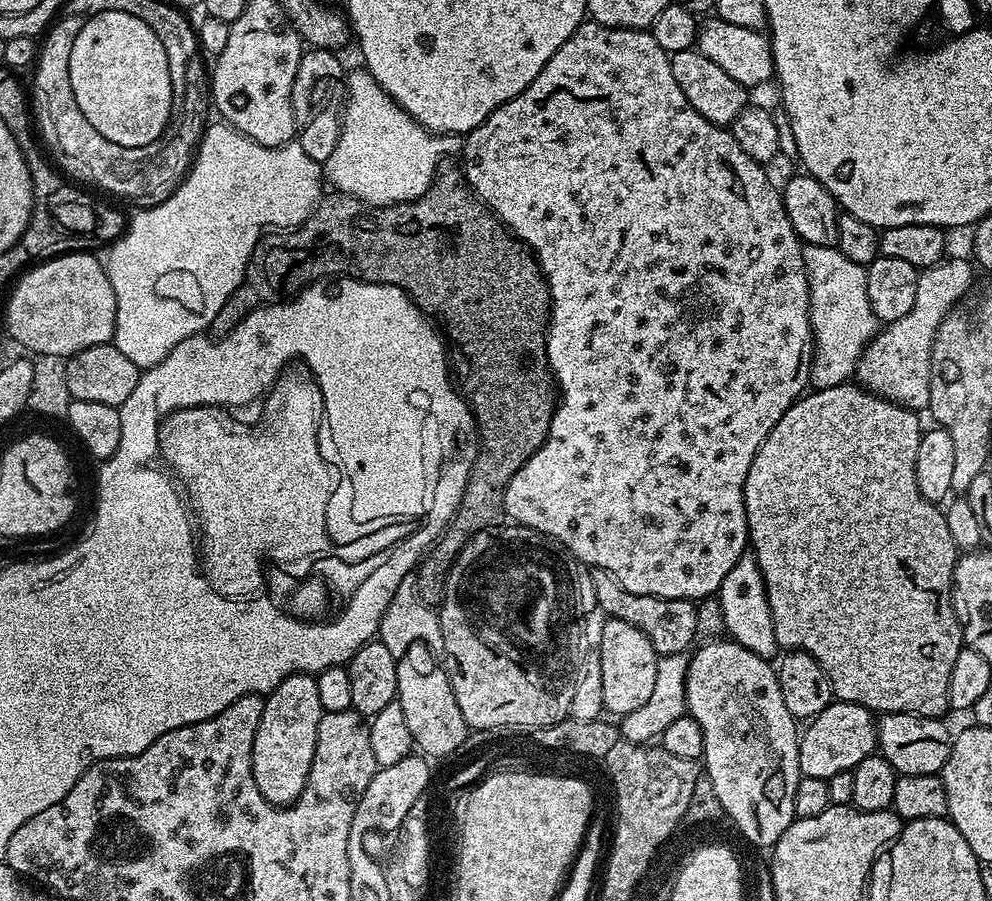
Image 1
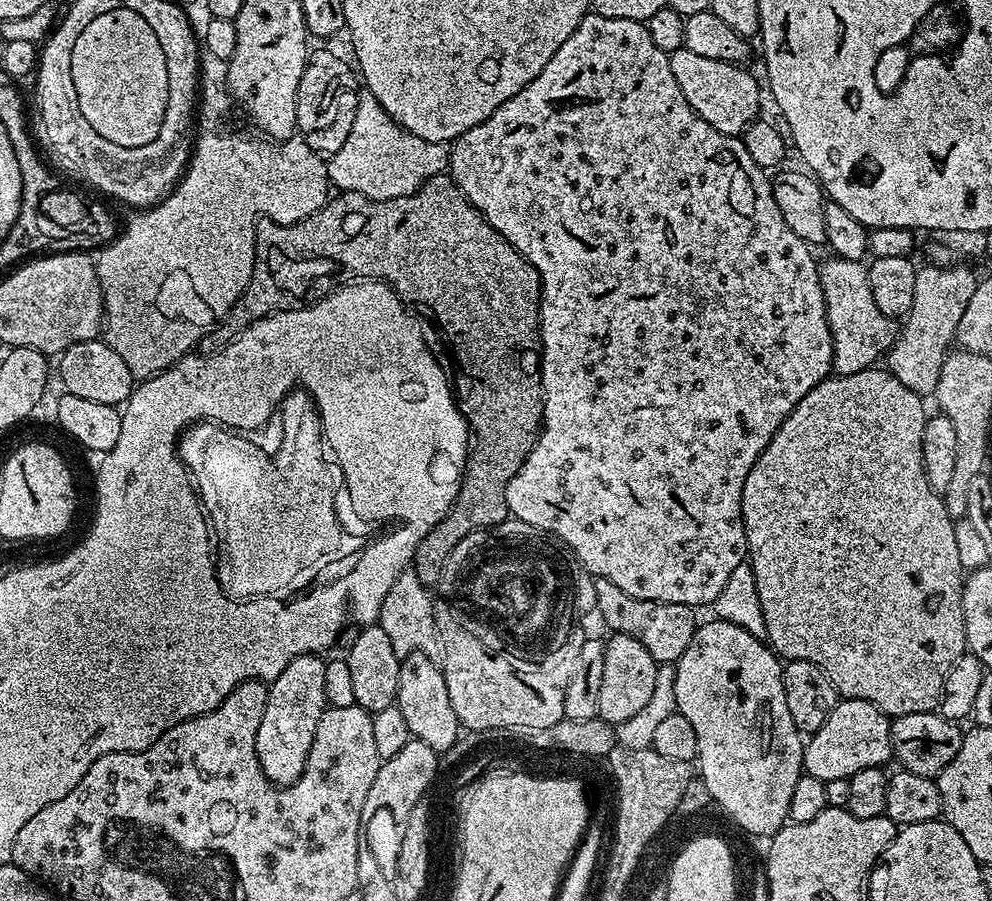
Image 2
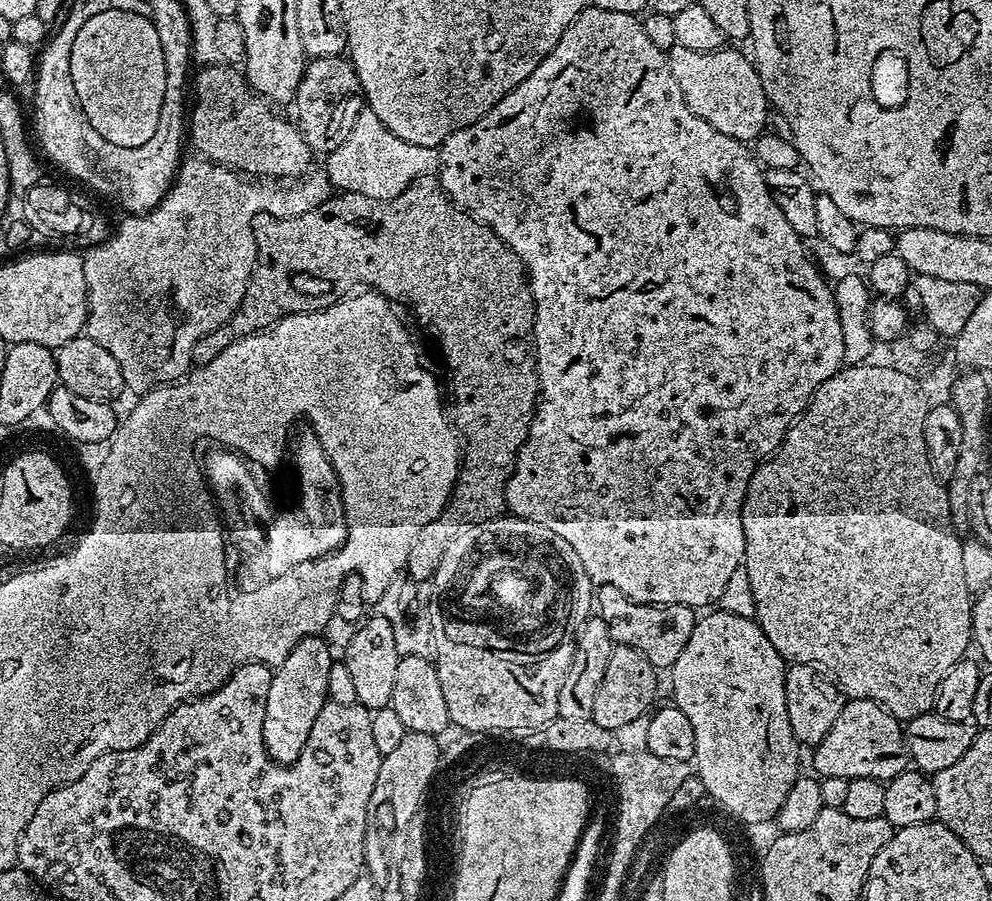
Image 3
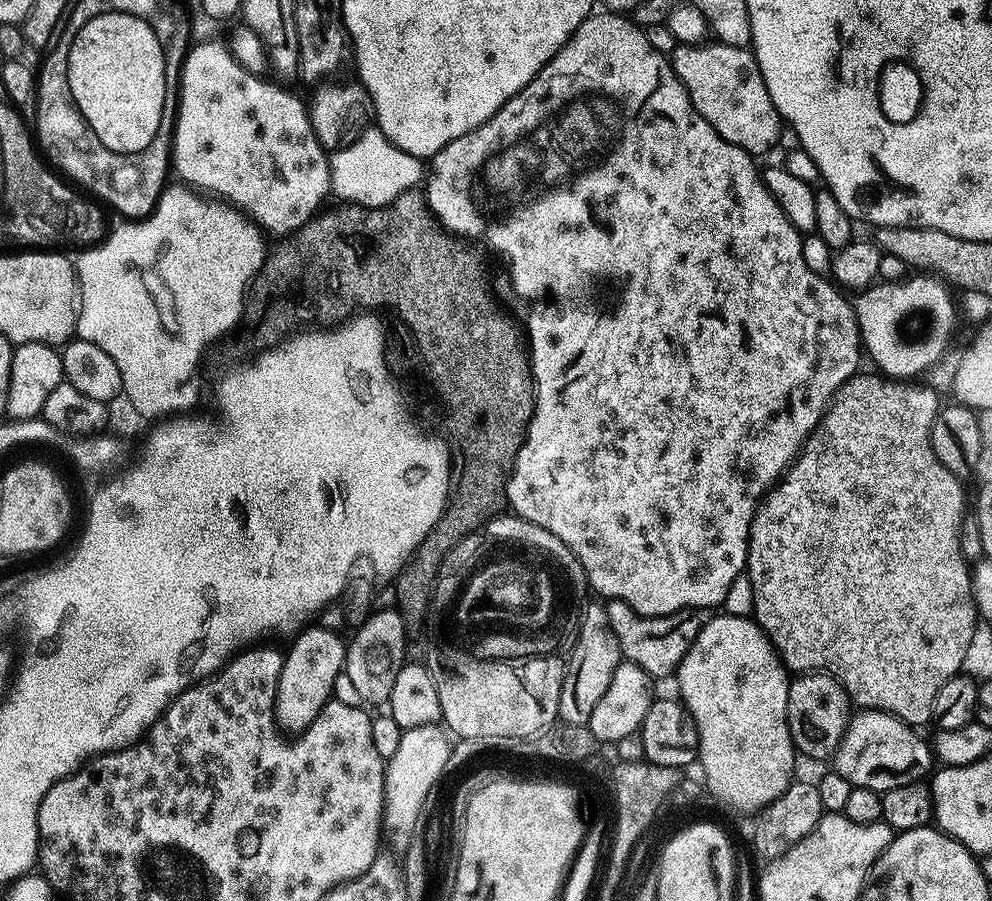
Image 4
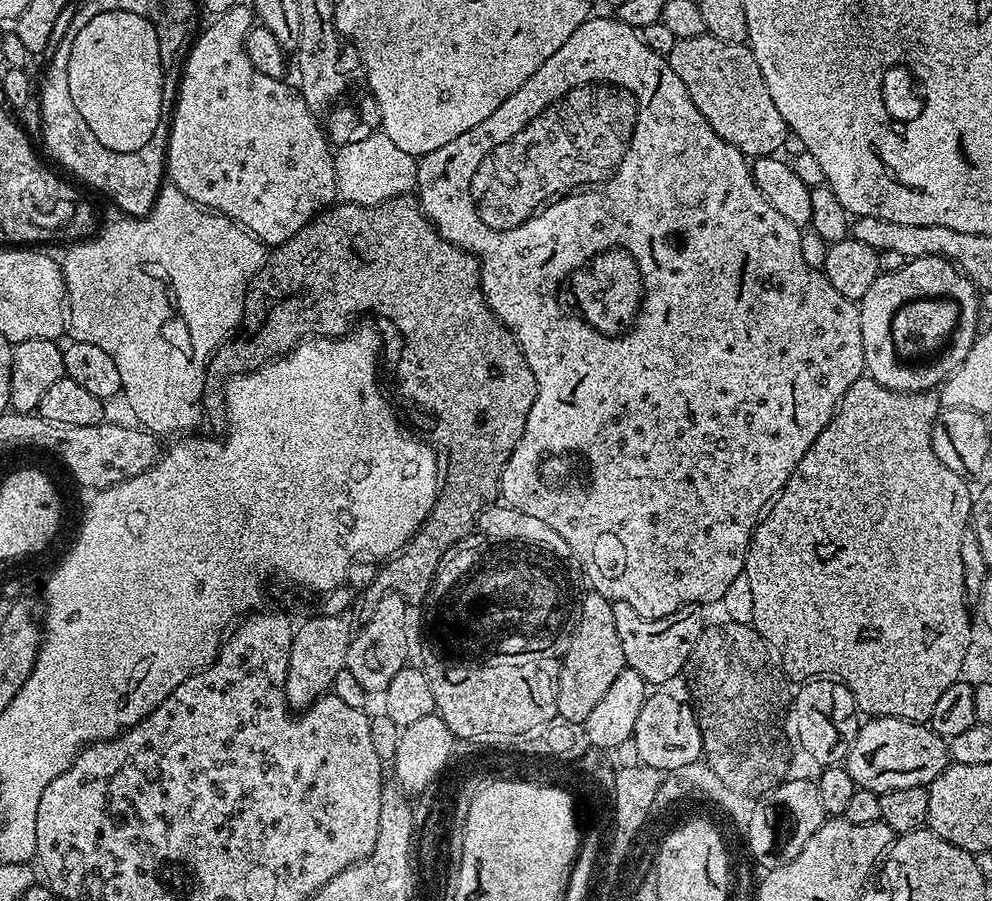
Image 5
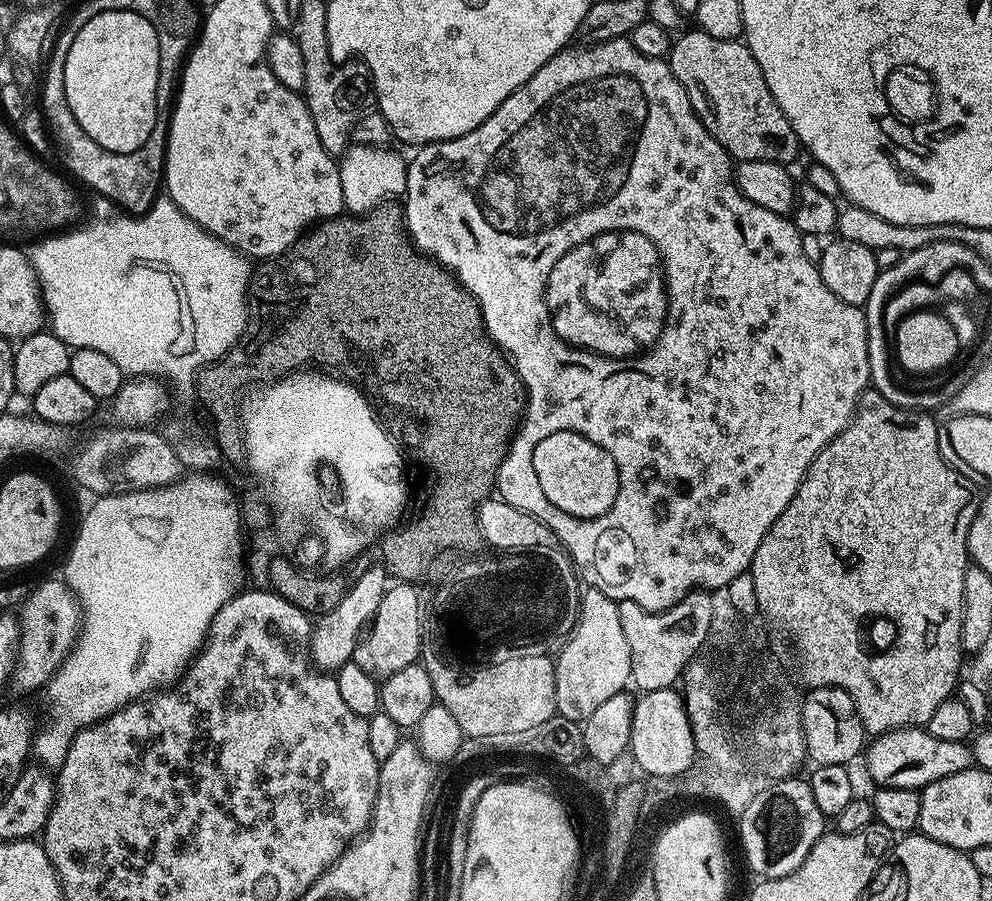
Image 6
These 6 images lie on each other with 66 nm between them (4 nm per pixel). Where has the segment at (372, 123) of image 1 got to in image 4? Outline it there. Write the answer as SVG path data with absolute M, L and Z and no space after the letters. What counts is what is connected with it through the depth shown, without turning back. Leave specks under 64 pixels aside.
M375 126L365 127L358 139L350 142L350 146L335 149L331 153L332 191L337 201L350 204L361 204L363 208L381 208L398 194L411 192L416 184L425 179L426 164L421 157L406 154L406 150L398 150Z

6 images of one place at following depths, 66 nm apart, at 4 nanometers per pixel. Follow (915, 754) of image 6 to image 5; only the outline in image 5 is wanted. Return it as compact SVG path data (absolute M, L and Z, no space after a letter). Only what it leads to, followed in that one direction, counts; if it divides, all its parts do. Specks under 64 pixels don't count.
M877 716L865 721L857 727L848 745L848 755L842 761L857 788L882 793L902 790L905 786L927 786L948 767L949 745L927 723L893 716Z

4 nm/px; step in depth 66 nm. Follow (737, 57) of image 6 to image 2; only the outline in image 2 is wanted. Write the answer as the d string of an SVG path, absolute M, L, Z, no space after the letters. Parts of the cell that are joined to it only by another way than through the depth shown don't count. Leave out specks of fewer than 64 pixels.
M680 47L678 50L668 53L668 58L670 62L671 73L674 74L675 81L678 82L678 87L682 90L682 95L686 98L686 102L702 117L704 121L710 126L714 126L714 130L718 130L722 134L727 136L740 136L743 134L747 128L754 123L758 117L761 115L760 112L760 88L762 92L762 84L755 80L750 73L747 72L747 67L741 66L739 64L731 64L730 62L718 62L718 58L701 58L699 54L694 54L694 50L689 48Z

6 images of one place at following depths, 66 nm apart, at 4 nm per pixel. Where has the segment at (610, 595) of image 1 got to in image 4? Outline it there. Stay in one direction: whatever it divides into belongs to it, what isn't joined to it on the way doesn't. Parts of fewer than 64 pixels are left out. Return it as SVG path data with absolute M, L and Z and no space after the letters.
M613 599L607 601L606 607L623 659L642 666L648 676L653 678L671 677L700 633L701 617L696 617L699 615L692 610L671 612L665 616L639 616L625 600Z

